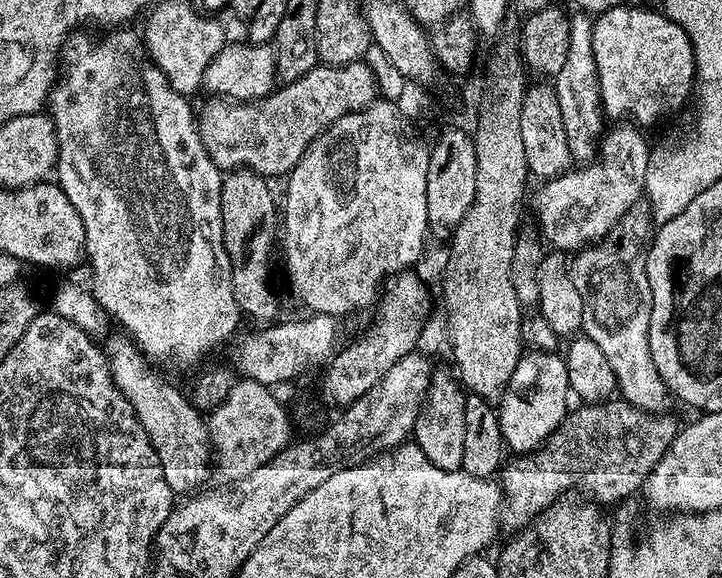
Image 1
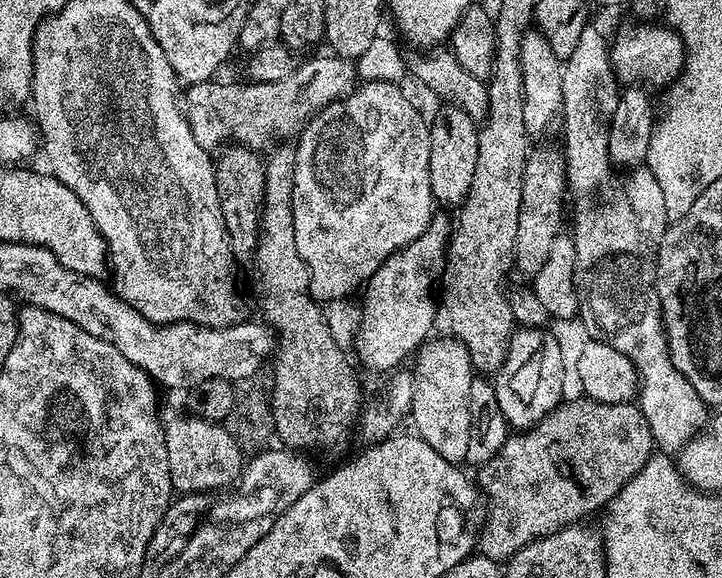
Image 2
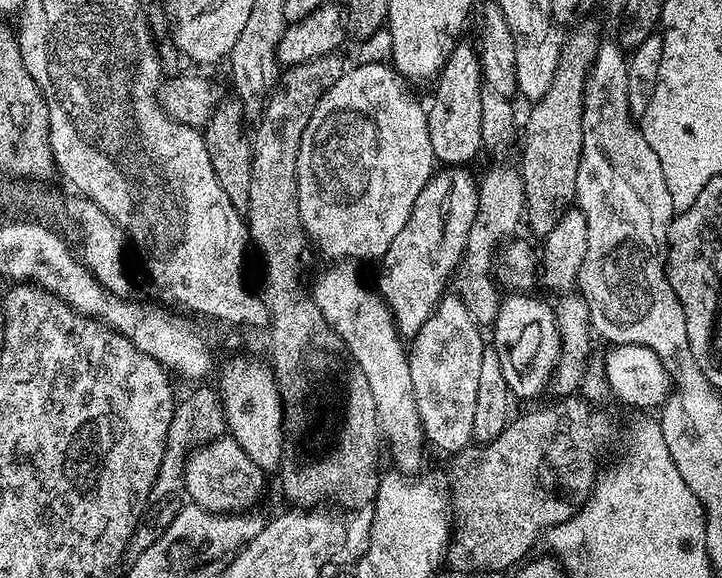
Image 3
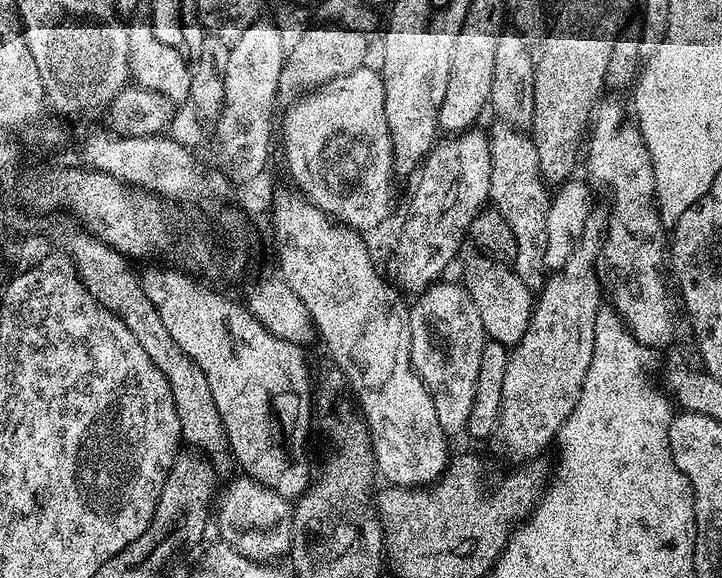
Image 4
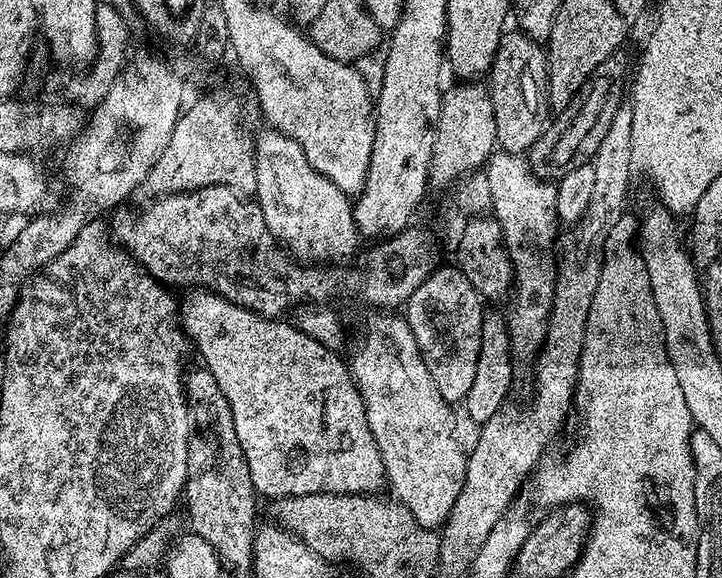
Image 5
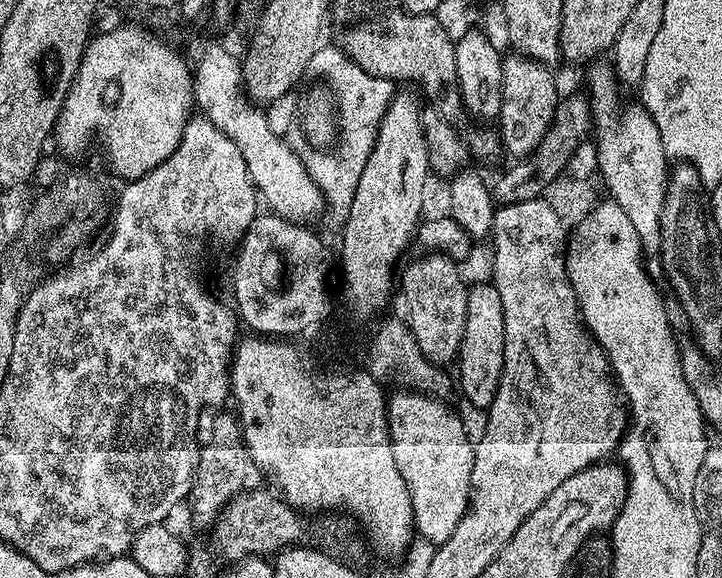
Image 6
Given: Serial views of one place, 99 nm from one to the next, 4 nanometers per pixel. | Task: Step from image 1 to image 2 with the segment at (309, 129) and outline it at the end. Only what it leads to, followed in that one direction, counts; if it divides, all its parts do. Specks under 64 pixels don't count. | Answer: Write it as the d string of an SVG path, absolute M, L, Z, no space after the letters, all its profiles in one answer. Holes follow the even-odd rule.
M335 54L327 55L316 56L313 60L306 61L305 64L303 61L293 70L290 78L278 78L278 82L216 84L217 81L211 79L204 80L201 84L187 85L182 92L182 111L194 138L198 138L198 146L216 150L225 142L232 141L243 144L245 148L260 150L263 144L269 143L268 145L271 145L281 138L295 137L317 112L321 112L327 104L339 100L341 96L345 95L357 79L357 73L351 59L344 59Z

